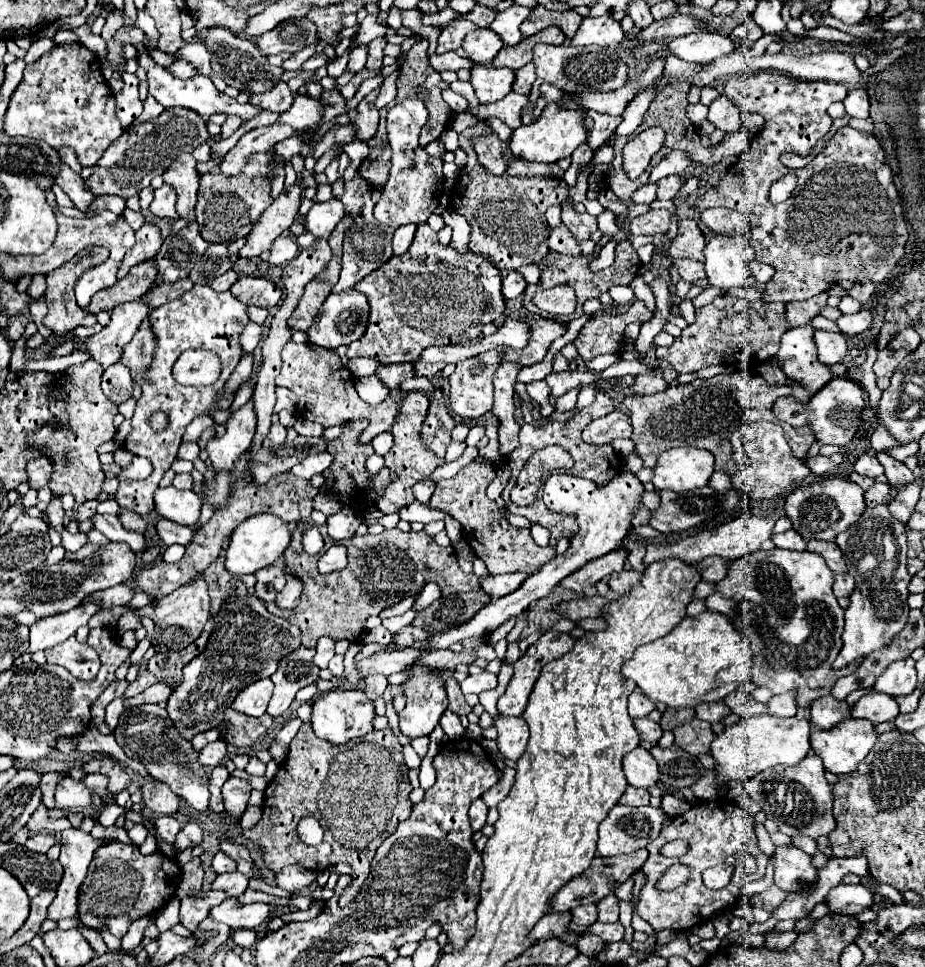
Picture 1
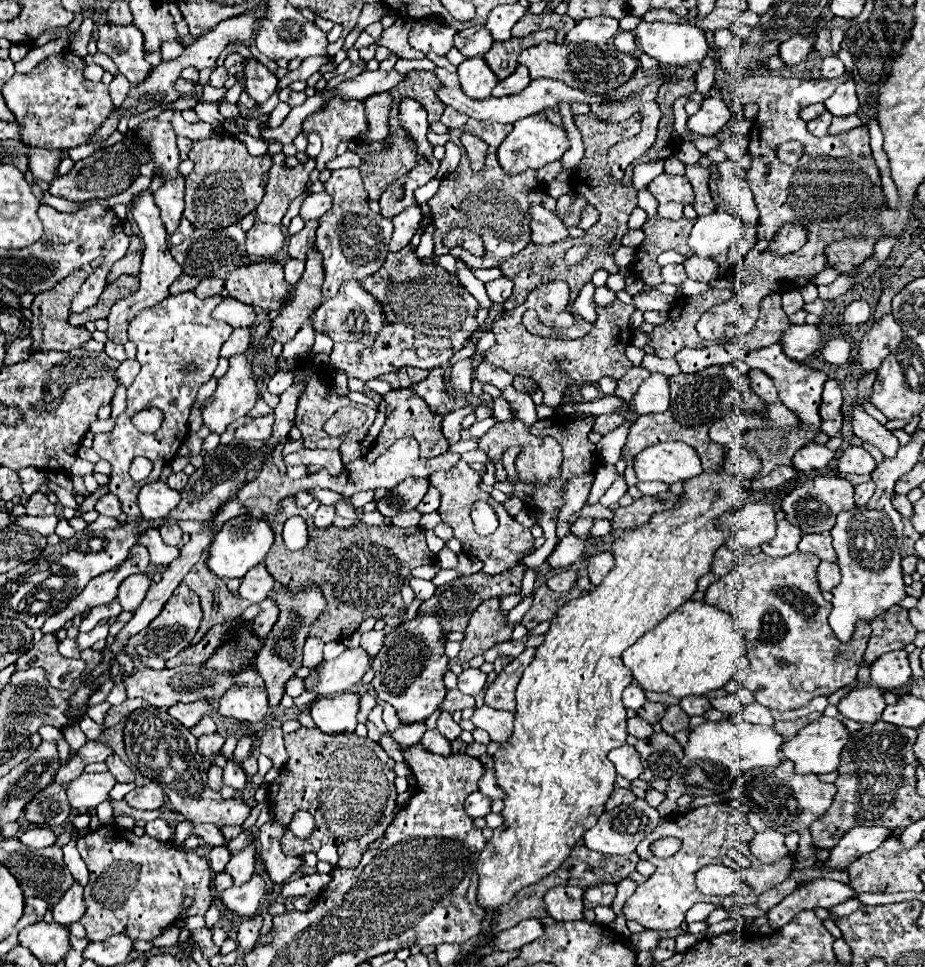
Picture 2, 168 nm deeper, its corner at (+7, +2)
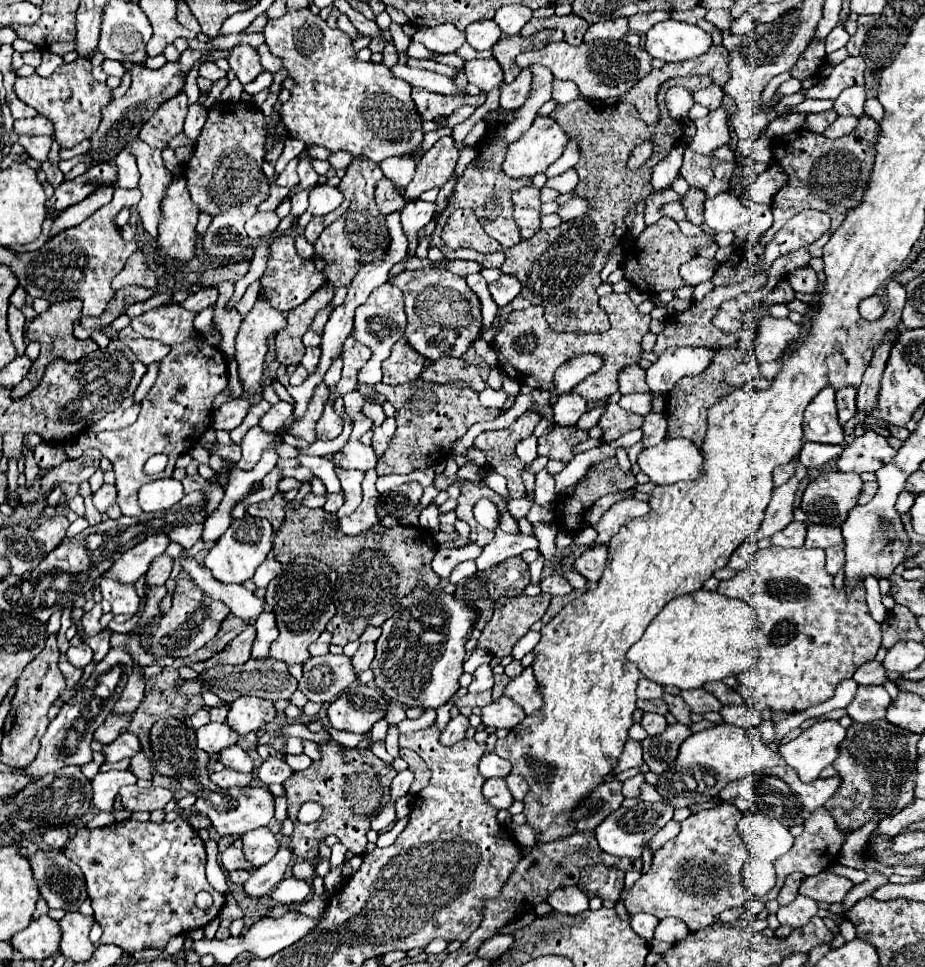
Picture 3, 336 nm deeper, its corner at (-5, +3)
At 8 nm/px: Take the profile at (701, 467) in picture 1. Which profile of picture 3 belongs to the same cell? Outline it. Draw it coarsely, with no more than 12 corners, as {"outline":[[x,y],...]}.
{"outline":[[687,439],[643,449],[655,485],[699,477],[703,455]]}

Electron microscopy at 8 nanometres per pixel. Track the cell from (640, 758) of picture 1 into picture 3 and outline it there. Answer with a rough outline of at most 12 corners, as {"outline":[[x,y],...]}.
{"outline":[[625,741],[619,763],[612,774],[643,765],[643,749],[639,741]]}

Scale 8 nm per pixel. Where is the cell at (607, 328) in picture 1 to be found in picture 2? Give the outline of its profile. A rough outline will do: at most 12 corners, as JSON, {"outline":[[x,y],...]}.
{"outline":[[619,300],[585,338],[533,336],[523,308],[503,312],[487,362],[531,376],[557,406],[563,386],[619,380],[631,362]]}

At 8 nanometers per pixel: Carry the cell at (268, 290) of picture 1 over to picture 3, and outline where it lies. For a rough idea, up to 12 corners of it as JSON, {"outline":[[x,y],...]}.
{"outline":[[291,235],[273,241],[263,293],[281,313],[327,279],[297,255]]}

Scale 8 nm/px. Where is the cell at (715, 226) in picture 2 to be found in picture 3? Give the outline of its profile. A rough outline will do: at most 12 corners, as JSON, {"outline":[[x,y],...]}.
{"outline":[[733,191],[705,199],[705,225],[737,231],[749,209]]}

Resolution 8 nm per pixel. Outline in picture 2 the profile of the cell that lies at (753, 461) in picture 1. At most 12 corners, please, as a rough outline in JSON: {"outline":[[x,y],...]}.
{"outline":[[775,466],[769,476],[751,482],[753,492],[779,488],[797,474],[793,466]]}

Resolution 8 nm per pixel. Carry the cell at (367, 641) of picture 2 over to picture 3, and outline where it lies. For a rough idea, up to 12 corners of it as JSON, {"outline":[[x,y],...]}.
{"outline":[[361,643],[351,657],[357,671],[369,669],[375,655],[375,643]]}

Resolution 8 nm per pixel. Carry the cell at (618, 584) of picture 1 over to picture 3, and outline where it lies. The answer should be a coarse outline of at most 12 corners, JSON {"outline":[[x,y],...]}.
{"outline":[[605,545],[589,547],[575,559],[573,569],[587,581],[599,581],[605,561]]}

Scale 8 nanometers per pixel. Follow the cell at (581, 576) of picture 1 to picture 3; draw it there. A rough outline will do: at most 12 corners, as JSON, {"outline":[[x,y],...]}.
{"outline":[[549,575],[539,585],[549,595],[569,595],[573,587],[561,575]]}

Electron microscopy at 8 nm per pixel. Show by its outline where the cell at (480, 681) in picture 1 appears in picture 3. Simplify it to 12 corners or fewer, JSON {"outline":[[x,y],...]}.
{"outline":[[481,665],[473,673],[469,693],[481,693],[493,687],[489,665]]}

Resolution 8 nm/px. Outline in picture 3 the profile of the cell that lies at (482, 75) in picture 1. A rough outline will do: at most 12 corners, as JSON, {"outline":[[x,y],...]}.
{"outline":[[493,57],[467,61],[469,83],[483,93],[499,87],[503,69]]}

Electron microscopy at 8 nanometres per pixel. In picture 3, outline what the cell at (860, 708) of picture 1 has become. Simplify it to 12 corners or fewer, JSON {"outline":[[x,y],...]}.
{"outline":[[861,685],[845,711],[853,721],[885,719],[883,685]]}

